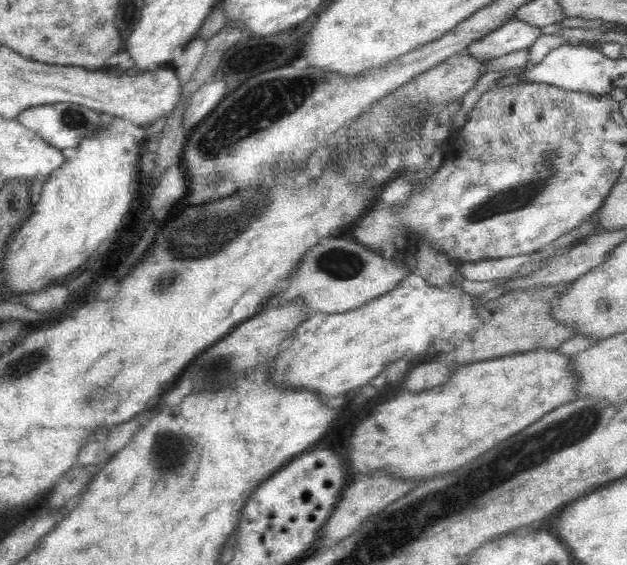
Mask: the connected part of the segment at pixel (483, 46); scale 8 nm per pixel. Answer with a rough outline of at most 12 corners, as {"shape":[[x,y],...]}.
{"shape":[[513,18],[466,52],[489,60],[530,48],[541,29]]}

